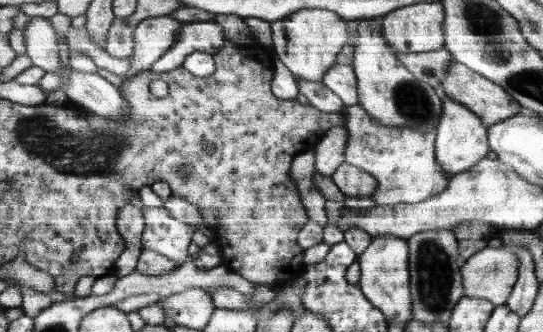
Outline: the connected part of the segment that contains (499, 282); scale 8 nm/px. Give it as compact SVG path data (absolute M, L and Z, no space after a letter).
M508 243L497 248L485 247L462 261L460 275L462 276L464 296L490 300L496 306L505 304L518 280L518 268L518 257L514 255L514 249L510 248Z

